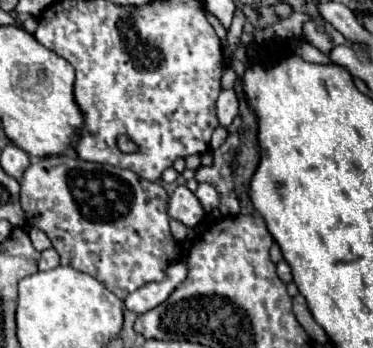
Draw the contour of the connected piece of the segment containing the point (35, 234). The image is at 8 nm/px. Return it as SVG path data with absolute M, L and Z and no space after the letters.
M31 228L31 230L29 230L29 236L31 236L33 246L35 246L39 252L43 252L43 250L51 248L51 240L49 240L49 238L47 238L47 234L45 234L45 232L41 232L39 228Z

